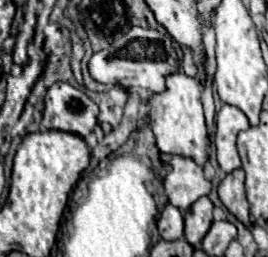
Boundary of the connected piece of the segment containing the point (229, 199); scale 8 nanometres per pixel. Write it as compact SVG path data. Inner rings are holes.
M234 170L230 172L218 186L218 196L222 204L234 214L248 230L252 230L252 220L248 212L248 200L244 194L244 170Z

